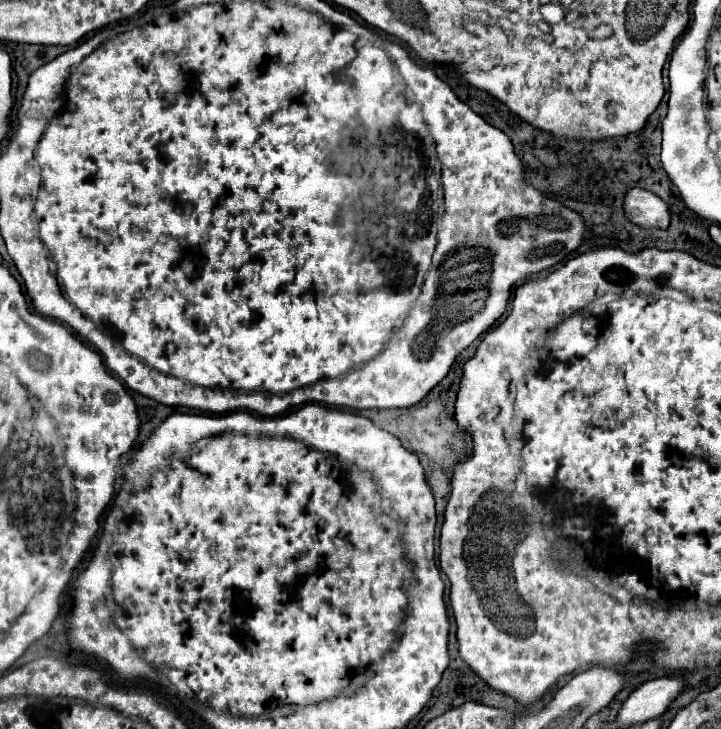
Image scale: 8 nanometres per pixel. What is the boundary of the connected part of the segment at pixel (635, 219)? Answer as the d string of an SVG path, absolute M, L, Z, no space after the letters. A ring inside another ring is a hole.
M632 189L624 199L624 211L628 219L640 227L660 227L668 229L670 209L654 193L646 189Z

